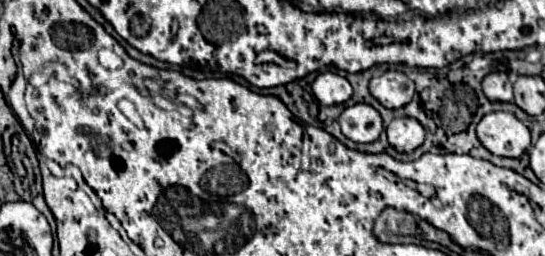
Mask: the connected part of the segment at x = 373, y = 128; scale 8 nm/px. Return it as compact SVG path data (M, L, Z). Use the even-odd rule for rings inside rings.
M365 103L347 107L341 113L339 123L343 135L355 143L373 143L379 139L383 131L381 115L371 105Z

